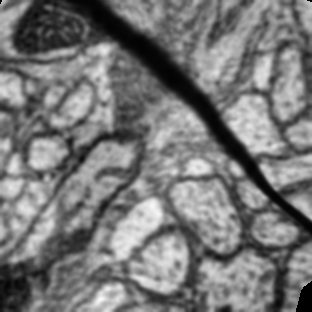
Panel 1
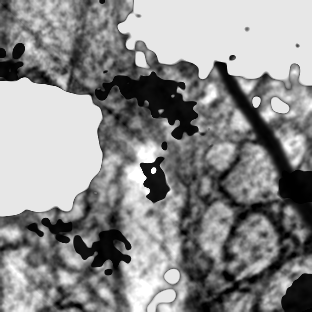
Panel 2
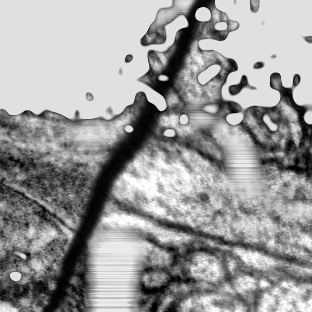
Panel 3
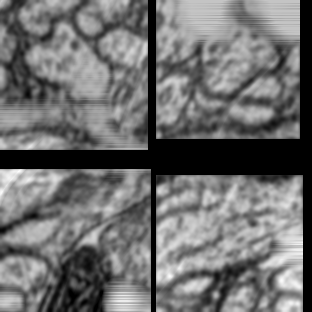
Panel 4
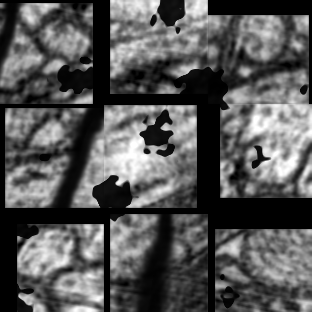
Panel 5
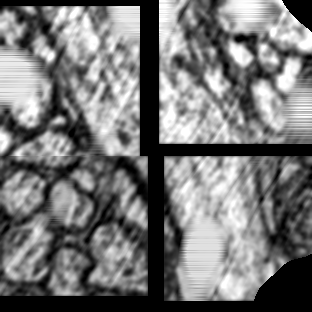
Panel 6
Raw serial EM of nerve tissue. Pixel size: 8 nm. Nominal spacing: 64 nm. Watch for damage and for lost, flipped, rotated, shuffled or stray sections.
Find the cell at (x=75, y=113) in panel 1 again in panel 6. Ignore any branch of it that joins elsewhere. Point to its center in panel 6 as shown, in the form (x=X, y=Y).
(x=273, y=109)

